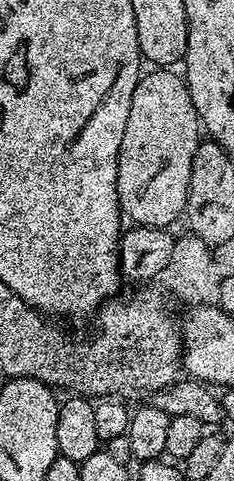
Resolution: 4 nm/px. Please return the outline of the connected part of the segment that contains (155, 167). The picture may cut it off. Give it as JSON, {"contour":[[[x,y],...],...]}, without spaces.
{"contour":[[[151,68],[140,77],[137,88],[133,88],[133,104],[129,104],[129,121],[125,124],[125,136],[121,136],[121,148],[119,149],[119,163],[117,164],[117,196],[119,197],[119,209],[124,215],[131,217],[130,221],[136,226],[162,226],[170,227],[170,222],[175,222],[186,211],[187,193],[189,192],[189,172],[193,168],[193,156],[197,152],[201,141],[201,123],[199,113],[189,96],[189,88],[182,73],[174,74],[171,68]]]}

